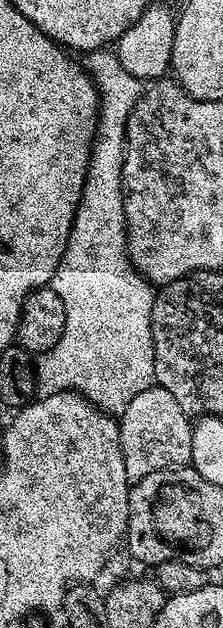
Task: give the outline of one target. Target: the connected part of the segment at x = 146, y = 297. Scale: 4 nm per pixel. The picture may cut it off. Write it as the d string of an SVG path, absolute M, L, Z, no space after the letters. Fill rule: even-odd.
M98 50L84 57L83 67L97 85L97 134L87 178L67 250L55 270L51 287L63 302L66 326L49 352L35 360L37 386L42 393L77 392L108 414L120 414L143 390L154 387L151 310L154 285L142 278L129 261L123 210L123 162L127 118L140 98L143 84L127 72L113 50Z

